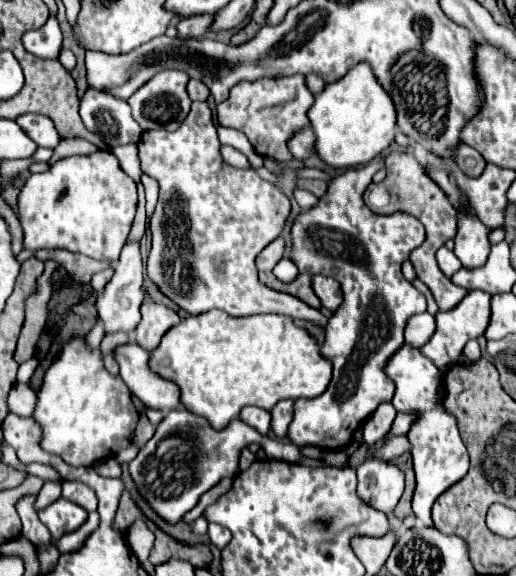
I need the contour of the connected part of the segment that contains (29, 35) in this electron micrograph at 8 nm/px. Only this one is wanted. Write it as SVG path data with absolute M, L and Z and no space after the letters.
M50 16L42 28L26 32L22 36L22 44L24 44L26 52L30 52L38 58L56 60L60 54L60 48L62 48L62 32L60 32L56 16Z

